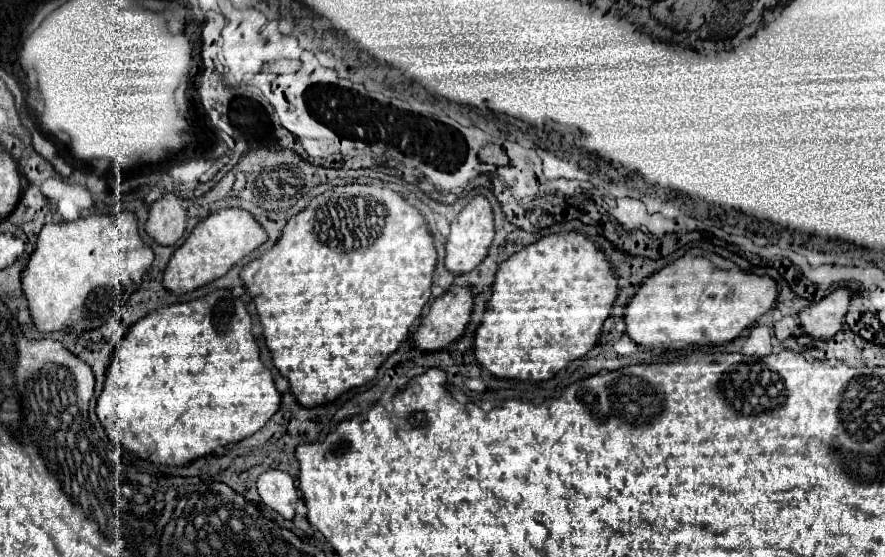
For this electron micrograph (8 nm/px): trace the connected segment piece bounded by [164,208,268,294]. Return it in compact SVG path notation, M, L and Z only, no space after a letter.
M242 208L218 210L208 218L204 218L202 222L198 222L198 226L186 238L186 242L172 254L164 272L164 286L176 294L200 288L224 276L238 260L248 256L266 240L268 240L266 230L250 212Z

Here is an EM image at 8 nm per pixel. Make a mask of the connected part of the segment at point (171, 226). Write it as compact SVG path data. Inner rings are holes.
M164 194L158 202L150 206L150 218L146 222L146 232L162 246L176 244L186 230L188 212L176 194Z

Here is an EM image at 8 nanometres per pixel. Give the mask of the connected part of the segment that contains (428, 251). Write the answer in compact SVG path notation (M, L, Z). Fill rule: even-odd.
M346 184L346 186L334 186L330 190L326 190L324 194L316 196L308 208L304 208L300 214L296 214L294 218L288 220L288 224L282 230L282 236L278 238L278 242L274 244L274 248L270 252L266 252L264 256L248 262L240 274L240 278L244 280L248 294L252 296L260 322L264 326L264 338L266 344L274 356L274 366L280 370L282 376L288 378L290 388L294 392L294 396L298 398L298 402L306 408L312 406L320 406L324 402L332 402L336 400L342 392L354 388L354 386L362 386L370 380L370 376L374 376L374 372L382 366L382 362L398 350L398 346L406 340L410 326L414 324L414 320L420 316L424 304L430 300L432 296L432 274L434 274L434 266L436 266L436 248L434 248L434 238L430 234L430 228L426 224L426 218L422 216L422 212L412 206L406 198L402 198L398 192L384 188L384 186L374 186L374 184Z

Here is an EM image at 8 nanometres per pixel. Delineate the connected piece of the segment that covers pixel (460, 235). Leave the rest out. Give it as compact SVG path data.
M474 196L468 206L458 214L458 218L450 226L450 234L446 240L446 268L454 274L466 274L474 270L486 256L490 244L494 240L494 210L486 196Z

